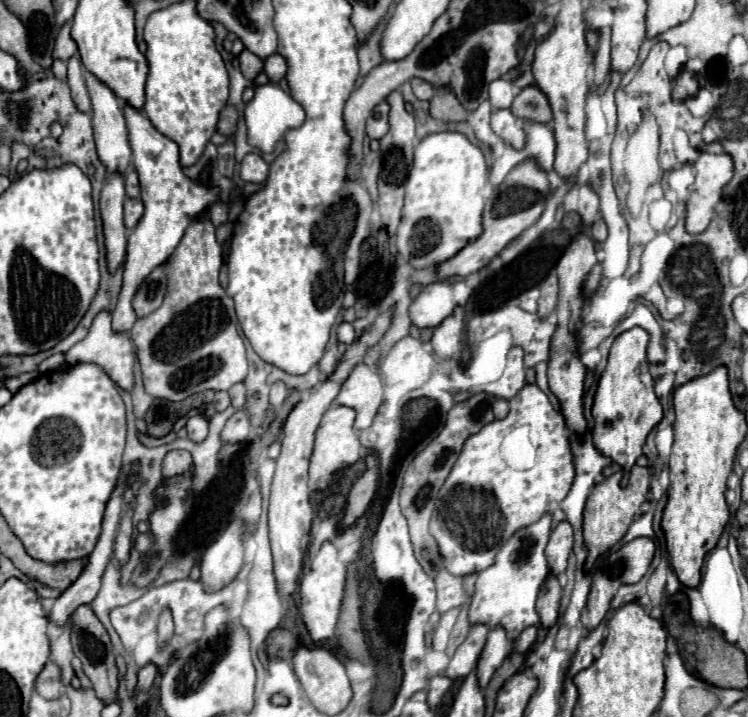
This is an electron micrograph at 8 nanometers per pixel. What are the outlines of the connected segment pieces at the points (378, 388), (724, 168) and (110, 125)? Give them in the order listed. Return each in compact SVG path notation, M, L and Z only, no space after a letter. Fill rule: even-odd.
M366 363L356 365L352 377L344 381L336 405L346 405L356 411L356 429L368 429L378 413L378 407L384 397L384 383L376 369Z
M700 153L692 173L694 183L690 185L690 197L686 201L686 231L696 235L708 229L714 217L714 207L722 197L722 189L732 179L732 159L726 153Z
M84 73L88 81L88 93L92 101L92 127L94 127L94 141L96 141L96 151L106 167L106 173L124 173L132 161L132 149L128 145L128 129L126 129L126 117L122 111L120 99L104 85L100 83L92 73Z

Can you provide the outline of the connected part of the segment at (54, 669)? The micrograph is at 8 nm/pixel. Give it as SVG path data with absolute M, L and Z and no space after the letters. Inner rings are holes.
M48 661L36 677L36 691L44 699L56 699L60 695L60 667Z

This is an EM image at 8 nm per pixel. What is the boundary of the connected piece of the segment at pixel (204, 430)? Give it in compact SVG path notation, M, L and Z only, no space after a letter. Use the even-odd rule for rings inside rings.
M192 415L186 421L186 431L192 441L202 441L208 435L208 421L202 415Z

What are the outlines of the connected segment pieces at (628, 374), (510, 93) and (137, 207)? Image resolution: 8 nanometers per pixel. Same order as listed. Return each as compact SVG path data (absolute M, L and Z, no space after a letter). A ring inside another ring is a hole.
M634 327L618 335L612 343L608 365L598 381L598 389L592 405L592 441L594 447L614 463L618 463L624 473L632 469L636 459L642 455L644 441L654 425L662 419L662 405L654 393L654 379L648 371L650 363L646 359L650 335L648 331Z
M496 79L490 85L490 103L494 109L510 109L514 101L514 87L506 79Z
M126 199L124 201L124 225L128 229L134 229L138 219L142 217L142 211L144 211L144 207L142 207L140 199Z

